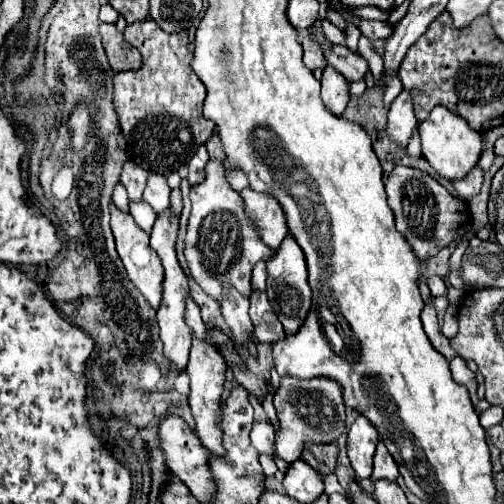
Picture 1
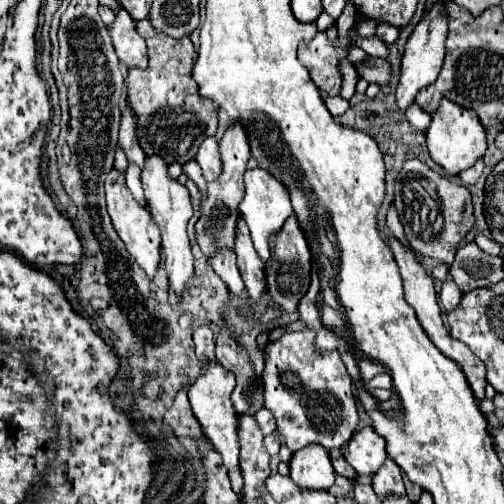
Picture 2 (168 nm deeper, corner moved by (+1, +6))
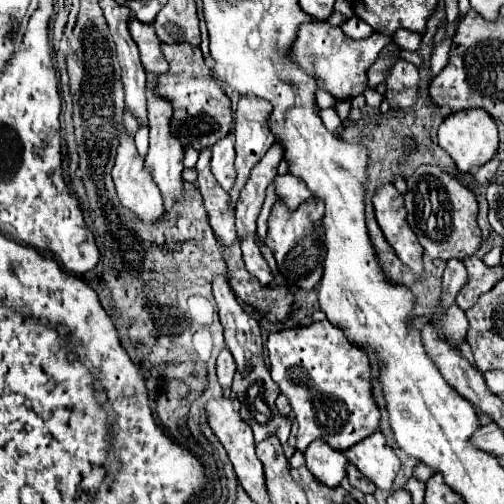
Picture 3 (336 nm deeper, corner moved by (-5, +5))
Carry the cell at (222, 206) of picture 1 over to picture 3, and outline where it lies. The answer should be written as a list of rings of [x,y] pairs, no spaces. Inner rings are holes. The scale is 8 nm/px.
[[[242,97],[234,115],[234,137],[236,137],[236,183],[228,191],[230,205],[236,207],[238,195],[244,189],[250,171],[262,159],[262,155],[276,141],[264,123],[264,115],[272,111],[270,103],[264,99]]]

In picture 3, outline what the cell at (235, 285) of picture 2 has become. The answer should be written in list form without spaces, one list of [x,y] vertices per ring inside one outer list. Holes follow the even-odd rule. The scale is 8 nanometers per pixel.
[[[210,149],[200,153],[196,171],[198,171],[198,189],[204,199],[204,207],[208,211],[210,227],[220,245],[230,247],[236,241],[234,211],[228,207],[228,193],[216,183],[210,171]]]

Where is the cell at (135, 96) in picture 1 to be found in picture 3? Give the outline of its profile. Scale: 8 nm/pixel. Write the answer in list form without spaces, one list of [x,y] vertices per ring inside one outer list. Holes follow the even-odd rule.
[[[162,43],[162,53],[168,61],[168,73],[156,77],[156,95],[168,99],[172,103],[174,115],[170,119],[170,131],[180,139],[182,147],[188,149],[208,149],[228,135],[232,125],[232,109],[230,99],[226,97],[220,83],[212,83],[210,69],[204,63],[200,47],[192,47],[190,43]]]

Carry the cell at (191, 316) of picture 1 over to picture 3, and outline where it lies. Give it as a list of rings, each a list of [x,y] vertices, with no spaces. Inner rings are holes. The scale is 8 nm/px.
[[[228,349],[220,351],[216,369],[218,369],[218,383],[222,385],[224,395],[228,395],[230,393],[230,385],[232,385],[232,377],[234,377],[234,371],[236,371],[236,363],[234,363],[232,353]]]

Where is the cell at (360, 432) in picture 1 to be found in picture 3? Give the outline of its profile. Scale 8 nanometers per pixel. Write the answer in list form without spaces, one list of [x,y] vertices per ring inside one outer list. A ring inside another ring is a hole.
[[[374,431],[364,441],[352,445],[344,455],[376,487],[384,491],[392,489],[392,481],[400,469],[400,461],[392,447],[386,445],[386,439],[380,431]]]

